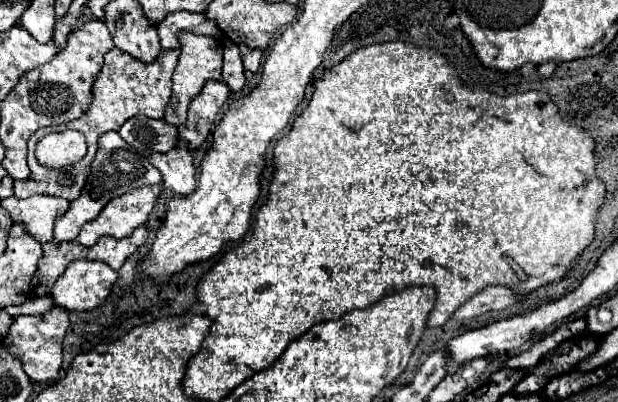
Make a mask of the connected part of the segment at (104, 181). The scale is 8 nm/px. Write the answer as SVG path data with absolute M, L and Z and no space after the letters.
M117 131L105 133L99 139L99 151L97 151L97 155L93 159L87 185L83 187L79 199L75 199L71 203L71 207L69 207L69 211L65 215L55 219L53 243L59 245L63 241L73 241L79 235L81 227L87 221L91 221L93 217L99 215L99 211L103 209L103 205L107 201L111 201L113 197L119 197L119 195L131 191L131 189L137 189L137 187L143 187L143 185L153 185L153 183L161 183L161 173L149 163L149 159L139 155L137 151L133 151L131 145L127 145Z

